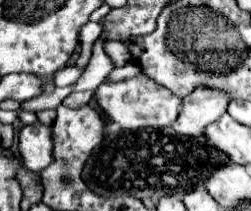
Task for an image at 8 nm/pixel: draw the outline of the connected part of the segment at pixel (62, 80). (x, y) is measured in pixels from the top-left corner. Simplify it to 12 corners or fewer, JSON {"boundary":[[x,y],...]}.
{"boundary":[[65,66],[55,72],[56,87],[67,87],[79,78],[77,66]]}

